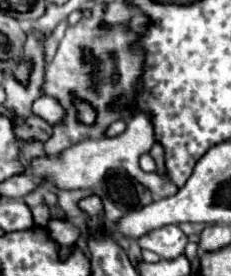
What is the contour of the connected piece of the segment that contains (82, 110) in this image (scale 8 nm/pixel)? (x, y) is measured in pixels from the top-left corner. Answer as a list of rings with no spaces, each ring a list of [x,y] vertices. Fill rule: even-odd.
[[[73,97],[73,105],[75,105],[75,109],[77,109],[77,119],[79,119],[79,123],[83,123],[83,125],[87,125],[87,127],[95,125],[97,111],[95,111],[95,107],[93,107],[89,101],[85,101],[85,99],[81,99],[81,97]]]

